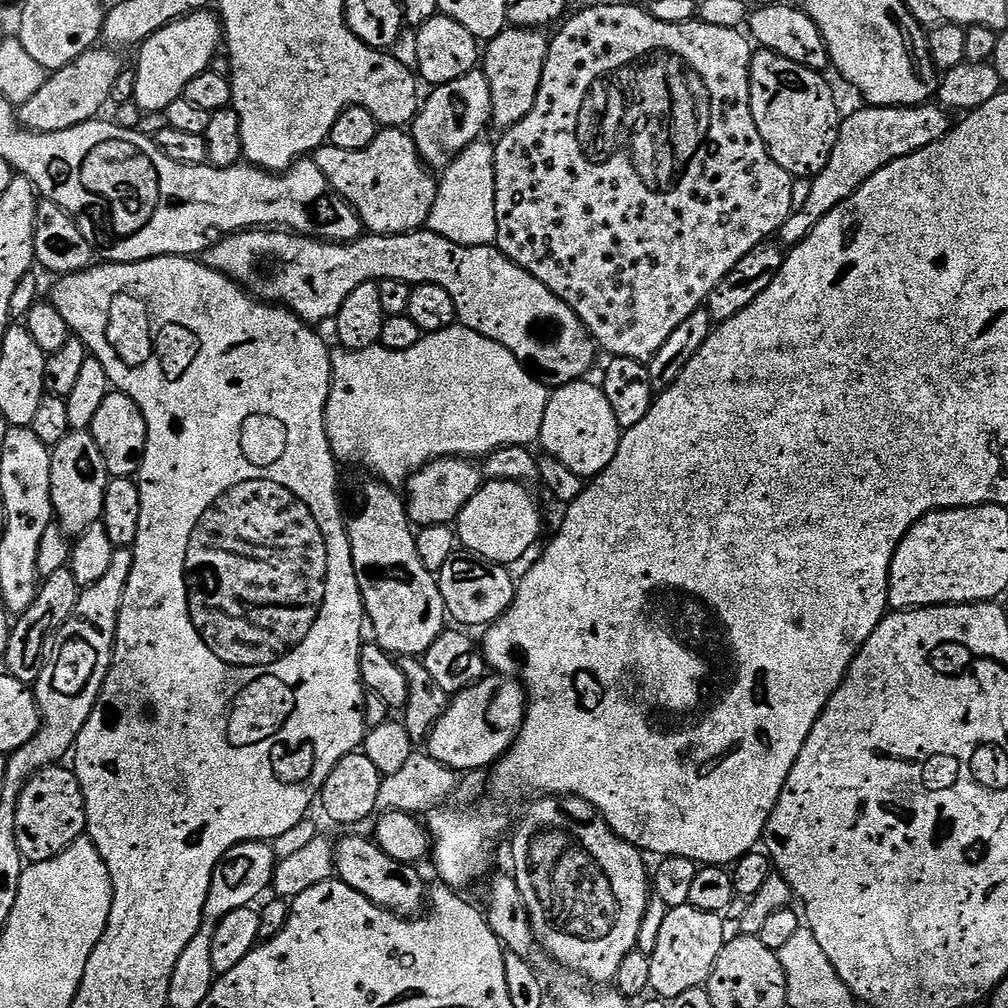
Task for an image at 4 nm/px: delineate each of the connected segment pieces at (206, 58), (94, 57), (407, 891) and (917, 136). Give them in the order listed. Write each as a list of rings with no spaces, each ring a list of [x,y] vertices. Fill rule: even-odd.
[[[208,10],[191,12],[189,16],[167,24],[139,45],[140,57],[134,65],[136,85],[132,94],[141,113],[164,113],[170,102],[183,97],[186,86],[190,86],[190,78],[198,78],[198,74],[211,69],[212,61],[222,48],[222,25],[219,19],[210,13]]]
[[[97,46],[91,52],[82,54],[64,68],[60,68],[57,72],[51,73],[45,79],[42,90],[38,90],[38,94],[34,94],[34,98],[30,98],[25,104],[19,105],[18,119],[29,132],[57,132],[58,130],[70,130],[70,126],[78,126],[87,120],[97,119],[101,115],[100,112],[112,99],[112,91],[114,90],[114,82],[118,82],[120,73],[125,71],[126,64],[120,61],[121,53],[113,50],[108,46]]]
[[[348,836],[341,844],[335,845],[336,849],[336,876],[346,886],[350,886],[354,890],[358,890],[358,894],[362,894],[366,898],[370,898],[372,902],[380,908],[385,908],[396,916],[403,916],[405,919],[413,919],[423,913],[428,896],[426,888],[424,892],[424,880],[420,877],[420,868],[411,864],[403,864],[389,854],[381,850],[375,839],[368,838],[363,840],[360,836]]]
[[[929,102],[926,104],[918,104],[915,108],[873,108],[871,106],[860,106],[860,109],[857,112],[852,112],[843,117],[840,122],[840,129],[838,130],[838,142],[834,142],[834,154],[830,154],[830,162],[826,162],[826,170],[822,170],[822,174],[818,174],[814,177],[811,181],[812,189],[810,190],[810,194],[806,198],[806,202],[801,208],[795,209],[792,215],[788,217],[788,221],[784,223],[782,227],[780,227],[780,231],[778,233],[778,240],[781,245],[784,246],[795,246],[797,244],[802,243],[802,241],[812,233],[814,230],[814,226],[818,226],[818,222],[822,222],[822,218],[826,214],[830,214],[830,210],[834,210],[834,206],[838,206],[843,202],[846,198],[850,198],[852,195],[855,194],[859,188],[865,184],[871,176],[874,174],[878,174],[878,170],[882,170],[882,166],[886,166],[890,162],[894,162],[898,158],[906,158],[906,154],[914,154],[918,150],[922,150],[926,146],[930,146],[934,142],[938,142],[948,133],[948,129],[953,127],[954,120],[951,115],[945,109],[941,108],[939,103],[936,102]]]

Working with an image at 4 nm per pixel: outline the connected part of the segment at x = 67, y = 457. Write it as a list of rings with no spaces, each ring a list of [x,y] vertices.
[[[71,431],[52,449],[52,511],[55,523],[60,525],[68,537],[80,537],[86,530],[90,530],[92,524],[101,523],[104,515],[104,492],[108,488],[109,479],[102,450],[98,450],[98,442],[94,442],[91,431]]]

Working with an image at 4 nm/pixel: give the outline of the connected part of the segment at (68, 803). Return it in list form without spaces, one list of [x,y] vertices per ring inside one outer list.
[[[64,767],[44,768],[24,785],[16,807],[16,833],[18,850],[25,861],[37,864],[43,860],[53,860],[85,835],[88,819],[84,795],[75,771]]]

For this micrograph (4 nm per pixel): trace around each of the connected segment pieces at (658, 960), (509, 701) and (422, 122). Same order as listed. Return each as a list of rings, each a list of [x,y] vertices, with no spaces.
[[[684,904],[677,908],[669,908],[666,922],[662,922],[662,931],[658,933],[658,946],[654,946],[654,954],[650,958],[650,988],[659,999],[671,1002],[678,994],[686,994],[686,990],[707,985],[708,975],[714,970],[714,962],[718,962],[718,954],[724,949],[726,921],[718,912],[698,910],[693,904]]]
[[[504,674],[485,675],[474,687],[455,693],[449,699],[446,714],[428,735],[426,751],[457,774],[491,769],[518,738],[527,712],[528,694],[519,679]]]
[[[477,70],[458,78],[454,82],[437,84],[427,93],[420,105],[416,119],[410,125],[414,142],[420,157],[432,170],[443,170],[452,165],[454,158],[466,150],[475,140],[485,135],[484,131],[492,124],[492,99],[490,82],[483,71]]]

